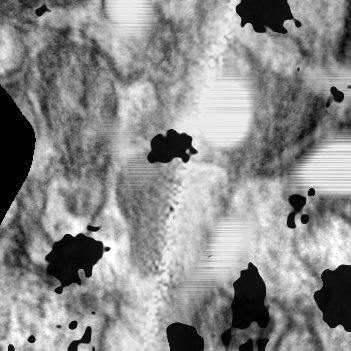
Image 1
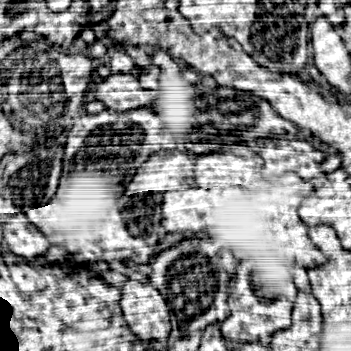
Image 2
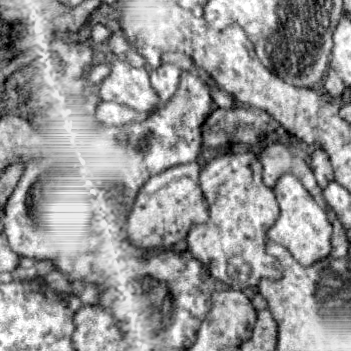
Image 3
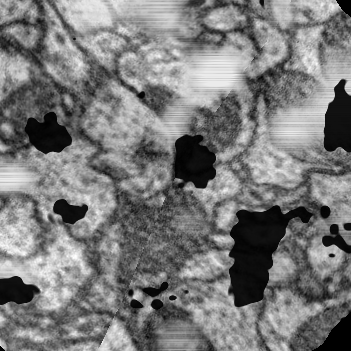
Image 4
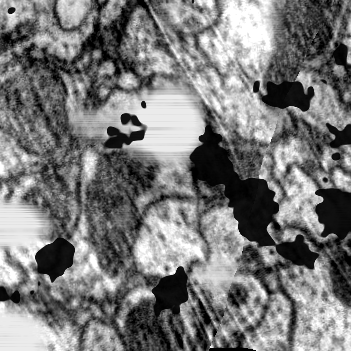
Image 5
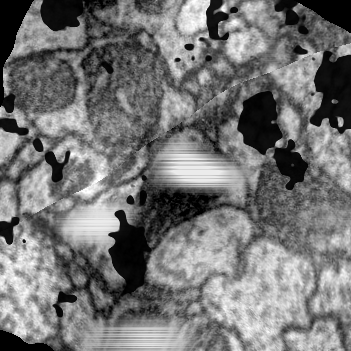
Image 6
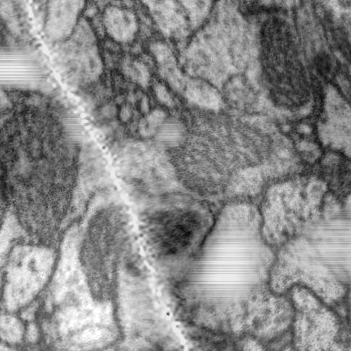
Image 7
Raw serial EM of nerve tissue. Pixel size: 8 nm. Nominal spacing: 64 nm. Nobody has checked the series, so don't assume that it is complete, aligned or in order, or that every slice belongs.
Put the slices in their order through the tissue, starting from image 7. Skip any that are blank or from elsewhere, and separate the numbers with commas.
7, 4, 1, 6, 2, 5, 3

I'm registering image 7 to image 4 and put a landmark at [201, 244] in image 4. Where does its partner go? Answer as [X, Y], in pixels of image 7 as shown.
[191, 115]

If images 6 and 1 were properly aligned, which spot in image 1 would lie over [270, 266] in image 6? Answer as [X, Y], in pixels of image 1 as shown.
[255, 196]

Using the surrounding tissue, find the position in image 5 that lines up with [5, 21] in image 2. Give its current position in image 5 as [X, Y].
[16, 39]

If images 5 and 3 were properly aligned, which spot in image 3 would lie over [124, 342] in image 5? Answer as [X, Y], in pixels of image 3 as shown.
[122, 335]

